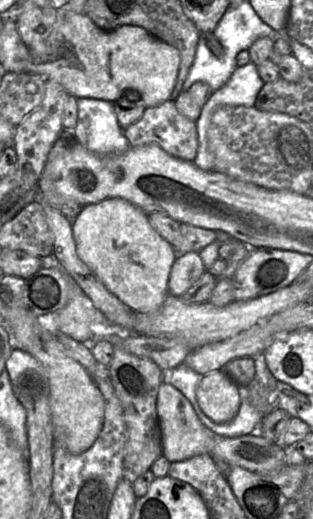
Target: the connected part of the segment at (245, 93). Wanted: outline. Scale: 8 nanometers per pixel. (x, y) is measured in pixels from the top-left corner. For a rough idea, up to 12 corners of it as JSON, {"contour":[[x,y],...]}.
{"contour":[[256,65],[237,67],[212,92],[195,122],[199,168],[211,170],[207,131],[224,105],[254,107],[263,84]]}

